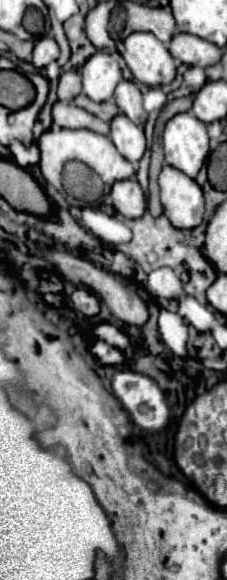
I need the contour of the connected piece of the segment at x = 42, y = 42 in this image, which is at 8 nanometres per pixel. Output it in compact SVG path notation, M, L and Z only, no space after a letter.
M40 37L36 39L36 47L34 47L34 57L32 57L32 65L42 69L48 63L56 61L60 55L58 43L54 41L54 37Z

